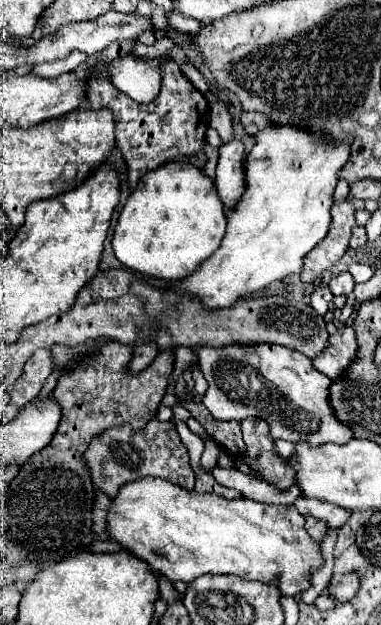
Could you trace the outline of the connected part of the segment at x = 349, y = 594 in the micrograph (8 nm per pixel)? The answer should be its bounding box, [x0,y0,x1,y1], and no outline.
[328,571,360,603]

